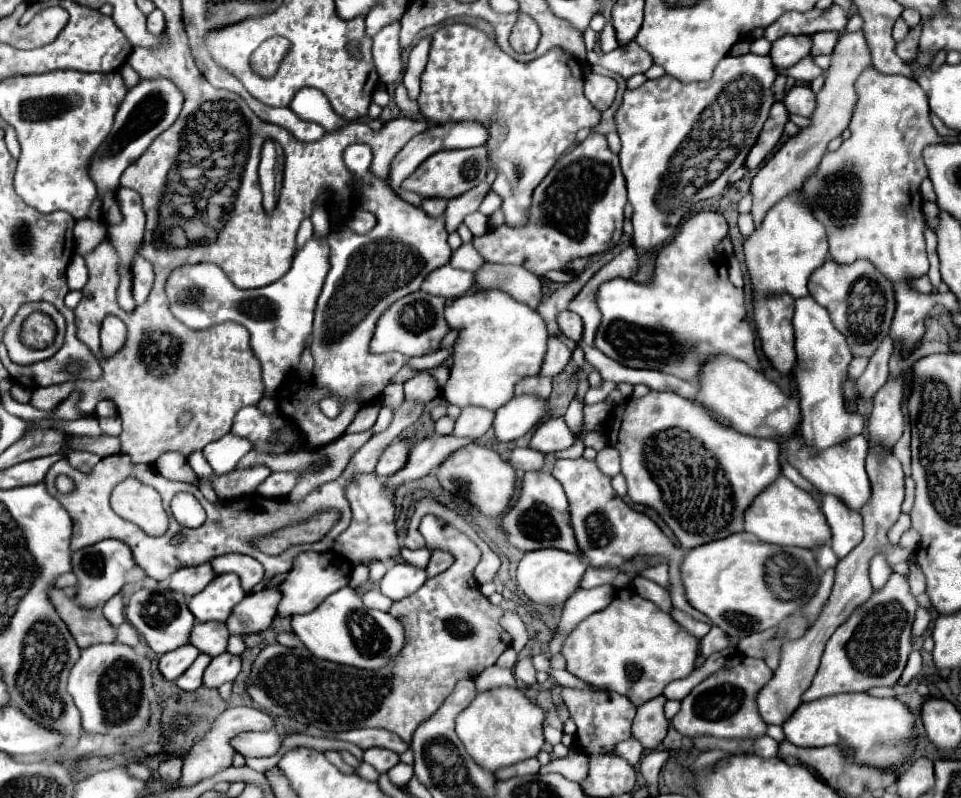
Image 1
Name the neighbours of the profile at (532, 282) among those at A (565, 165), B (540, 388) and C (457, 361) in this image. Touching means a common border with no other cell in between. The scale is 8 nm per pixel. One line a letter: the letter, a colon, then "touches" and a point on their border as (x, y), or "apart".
A: touches (516, 265)
B: apart
C: touches (510, 296)

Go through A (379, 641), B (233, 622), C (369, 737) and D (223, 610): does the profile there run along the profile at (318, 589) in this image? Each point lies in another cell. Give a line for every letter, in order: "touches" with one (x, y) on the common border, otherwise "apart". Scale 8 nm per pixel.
A: touches (320, 603)
B: touches (278, 601)
C: apart
D: apart

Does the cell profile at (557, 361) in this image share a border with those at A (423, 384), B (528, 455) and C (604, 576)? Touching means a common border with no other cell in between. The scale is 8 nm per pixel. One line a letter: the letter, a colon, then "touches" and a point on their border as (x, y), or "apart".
A: apart
B: apart
C: apart

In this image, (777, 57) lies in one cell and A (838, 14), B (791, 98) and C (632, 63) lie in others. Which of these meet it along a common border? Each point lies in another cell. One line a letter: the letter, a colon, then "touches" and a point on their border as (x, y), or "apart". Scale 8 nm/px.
A: touches (790, 34)
B: apart
C: apart

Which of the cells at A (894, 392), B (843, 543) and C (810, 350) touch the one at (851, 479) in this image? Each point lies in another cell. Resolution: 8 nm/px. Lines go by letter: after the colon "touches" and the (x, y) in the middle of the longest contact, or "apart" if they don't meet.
A: touches (866, 440)
B: touches (840, 501)
C: touches (832, 446)

